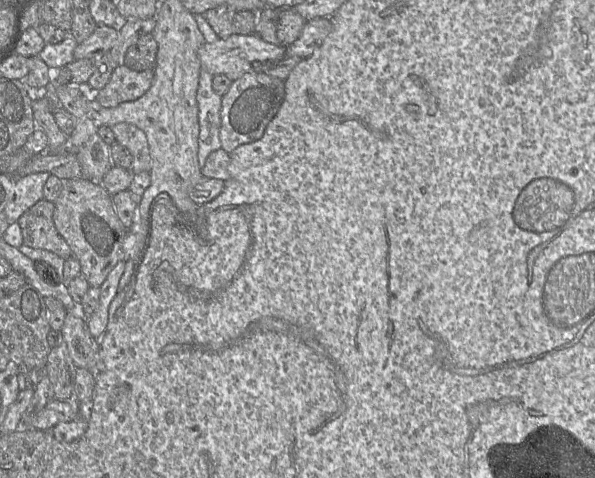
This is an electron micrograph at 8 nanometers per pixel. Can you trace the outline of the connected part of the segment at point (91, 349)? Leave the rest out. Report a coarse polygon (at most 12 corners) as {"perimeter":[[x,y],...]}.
{"perimeter":[[82,305],[66,313],[61,334],[75,366],[97,376],[100,343]]}

